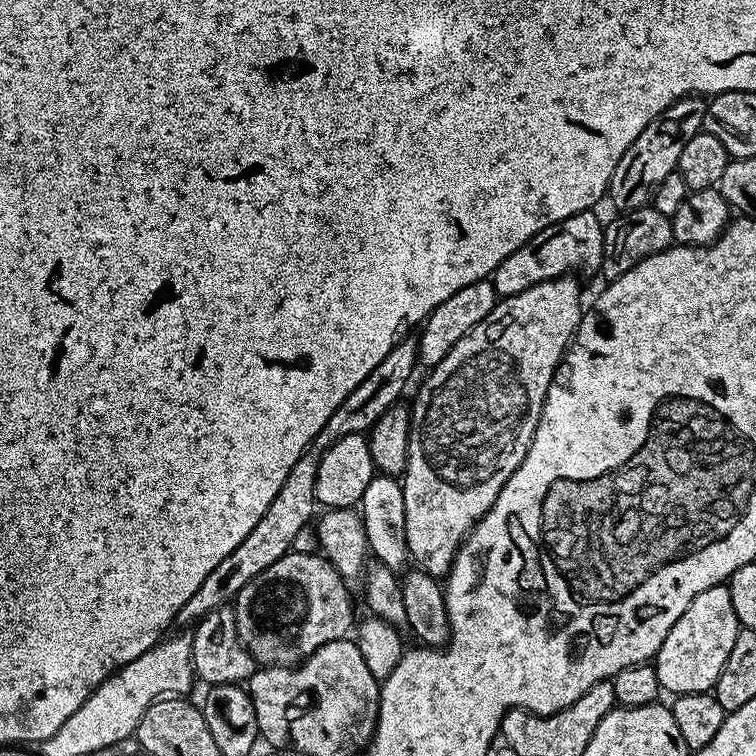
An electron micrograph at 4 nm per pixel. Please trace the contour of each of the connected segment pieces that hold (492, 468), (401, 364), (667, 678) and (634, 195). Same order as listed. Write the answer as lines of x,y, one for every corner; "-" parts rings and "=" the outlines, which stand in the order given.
571,275
559,276
553,280
542,282
538,286
530,286
530,290
522,290
522,294
505,296
497,299
494,310
463,336
452,349
444,355
444,360
427,373
424,385
416,392
416,401
410,404
410,419
408,422
408,461
402,473
402,503
406,506
406,542
408,555
414,561
415,567
437,578
447,577
452,568
452,559
460,549
464,537
472,531
472,527
490,510
490,506
498,498
502,486
518,470
522,458
526,458
526,450
530,450
530,442
534,438
534,430
540,421
544,399
548,393
550,382
554,378
557,366
563,360
576,327
580,325
582,307
580,308
580,284
=
405,338
392,347
390,354
386,354
386,358
382,358
382,362
378,362
378,366
374,366
374,370
370,370
370,374
366,374
366,378
362,378
362,382
358,382
354,390
346,394
338,410
334,410
334,414
330,414
330,418
323,420
317,427
314,438
302,450
298,462
288,468
282,490
278,490
278,495
274,502
270,502
266,514
258,518
258,526
254,526
254,530
250,530
250,534
246,534
246,538
242,538
242,542
238,542
238,546
234,546
234,550
230,550
230,554
226,554
226,558
222,558
222,562
218,562
218,566
210,570
210,574
206,574
206,582
202,582
202,586
194,590
190,602
186,602
182,610
178,610
175,623
184,627
181,629
191,629
215,608
231,605
246,582
258,578
258,574
262,574
266,566
274,566
278,558
293,551
295,544
292,543
303,534
308,523
308,527
313,523
318,512
316,483
318,466
322,466
322,454
326,454
326,450
330,450
330,446
334,446
338,438
346,438
346,434
371,433
378,418
401,403
400,395
407,390
415,368
418,368
418,344
415,339
=
719,584
710,586
710,590
702,590
702,594
695,596
690,606
686,606
682,618
670,626
666,642
662,642
655,654
654,667
661,689
676,696
711,693
718,682
718,674
722,674
722,666
726,666
726,657
730,655
740,629
738,618
732,613
728,587
=
683,96
680,100
675,100
669,108
659,112
646,126
646,130
642,130
642,134
634,138
630,150
622,154
612,180
608,184
607,195
610,200
612,196
613,206
620,208
616,210
626,213
651,205
658,186
662,186
662,181
666,179
666,174
676,171
678,158
686,142
690,142
694,134
702,131
707,109
705,97

